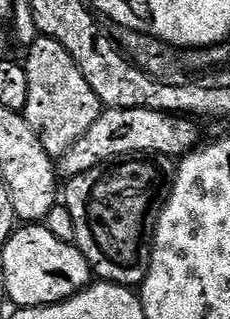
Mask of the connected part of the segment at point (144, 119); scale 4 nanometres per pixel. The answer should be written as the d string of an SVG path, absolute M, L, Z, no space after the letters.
M106 108L100 118L96 118L96 122L88 126L88 132L80 138L80 142L76 142L72 150L57 157L56 171L63 181L69 182L105 160L116 160L119 156L153 154L158 158L181 157L185 153L195 151L200 144L198 128L190 120L193 119L179 118L177 115L152 108Z

